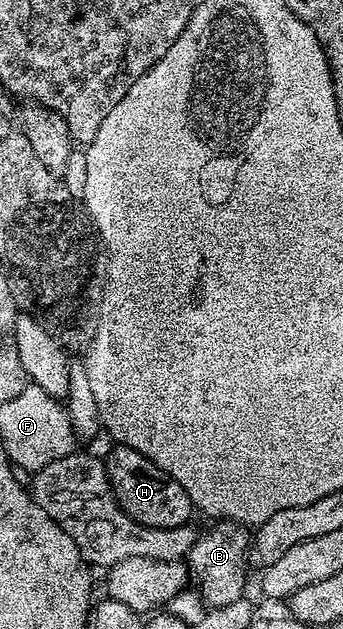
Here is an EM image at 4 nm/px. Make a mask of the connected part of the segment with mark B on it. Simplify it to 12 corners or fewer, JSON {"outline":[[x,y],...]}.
{"outline":[[215,521],[186,557],[210,608],[243,599],[251,531]]}

